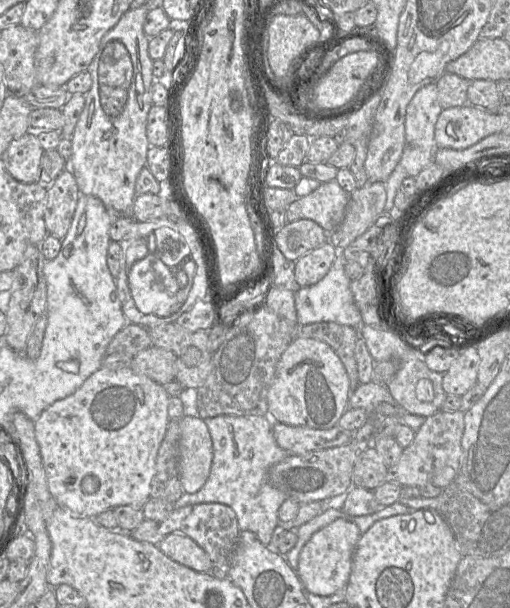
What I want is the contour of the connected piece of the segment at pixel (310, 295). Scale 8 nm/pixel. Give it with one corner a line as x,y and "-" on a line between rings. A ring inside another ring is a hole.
339,252
328,273
317,283
300,287
294,293
295,308
300,326
316,322
336,322
360,330
362,317
350,289
351,281
345,274
345,261

